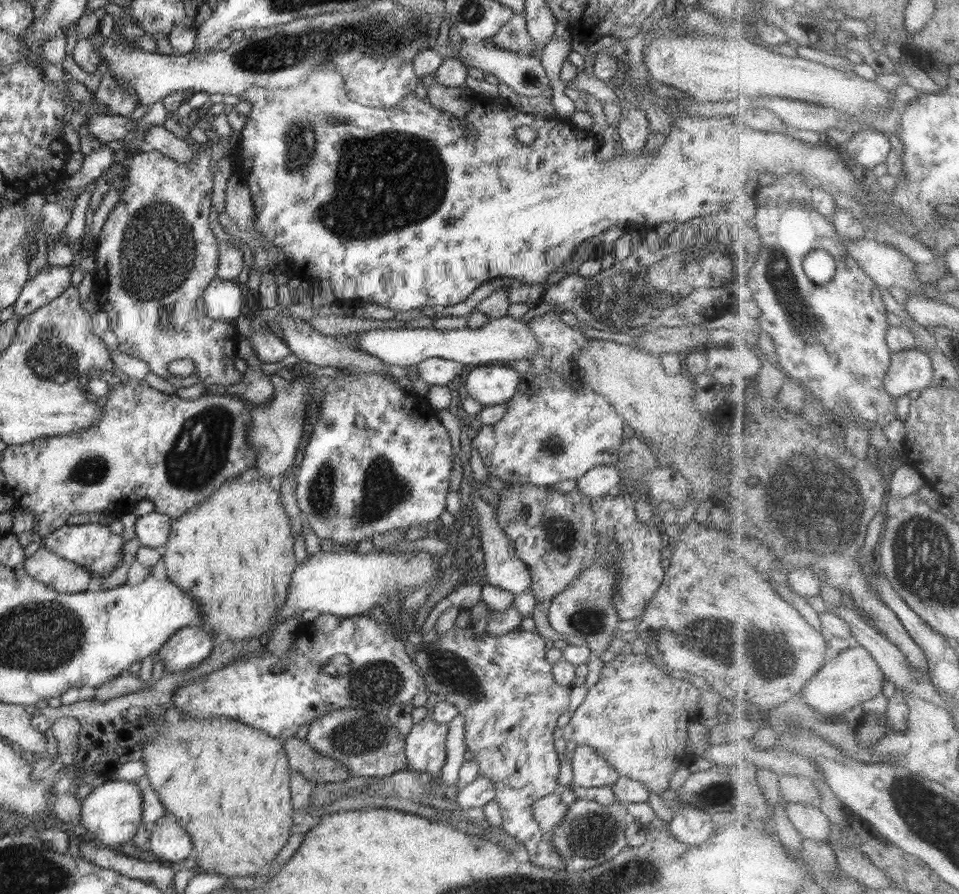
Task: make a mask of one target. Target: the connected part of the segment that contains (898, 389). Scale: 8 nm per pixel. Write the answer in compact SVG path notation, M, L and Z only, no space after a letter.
M922 348L893 354L893 365L887 377L886 388L896 398L910 392L924 392L936 381L933 358Z

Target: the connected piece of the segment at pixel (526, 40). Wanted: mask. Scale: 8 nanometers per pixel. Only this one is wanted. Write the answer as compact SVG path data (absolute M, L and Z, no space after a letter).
M516 12L515 16L506 23L506 26L503 26L490 40L494 47L510 50L520 56L533 56L533 38L527 31L524 12Z

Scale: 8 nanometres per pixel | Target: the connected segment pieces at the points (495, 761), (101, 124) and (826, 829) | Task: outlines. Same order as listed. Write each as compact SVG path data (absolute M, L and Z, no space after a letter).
M455 625L442 637L436 634L435 629L423 636L423 645L417 649L414 662L428 687L428 693L436 698L444 694L446 702L454 704L458 714L464 716L464 744L474 756L479 776L494 782L495 799L503 818L503 832L524 844L532 864L540 868L564 870L566 865L562 857L552 848L551 841L532 816L534 802L552 794L558 785L560 753L556 750L553 734L558 718L568 710L571 692L569 687L554 680L552 665L546 661L546 640L538 632L528 632L522 628L502 636L490 636L484 632L481 637L476 637L472 627L455 629Z
M93 113L87 121L87 131L101 143L114 142L114 140L126 139L135 131L131 127L137 127L137 121L129 117L106 113Z
M790 801L787 806L791 821L806 838L818 838L818 840L830 838L834 823L828 821L830 818L822 812L819 803L808 804Z

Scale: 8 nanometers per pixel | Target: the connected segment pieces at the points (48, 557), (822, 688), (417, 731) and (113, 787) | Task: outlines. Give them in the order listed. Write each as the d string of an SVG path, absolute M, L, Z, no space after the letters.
M40 547L29 558L24 557L23 565L28 576L56 592L66 594L92 588L92 575L88 570L60 558L46 547Z
M862 645L849 646L843 652L832 655L823 670L814 676L812 684L806 690L808 704L812 704L814 710L818 710L816 716L821 713L831 714L832 719L842 717L852 708L878 698L884 692L886 681L887 674L868 648Z
M424 719L413 724L412 731L405 736L404 756L408 768L441 776L446 763L447 724Z
M103 781L103 784L94 788L94 791L88 794L88 797L82 800L81 824L83 824L84 834L90 840L100 846L110 846L112 844L123 844L132 840L132 837L139 830L139 824L143 820L143 800L140 794L140 788L136 783L120 782L120 781Z

